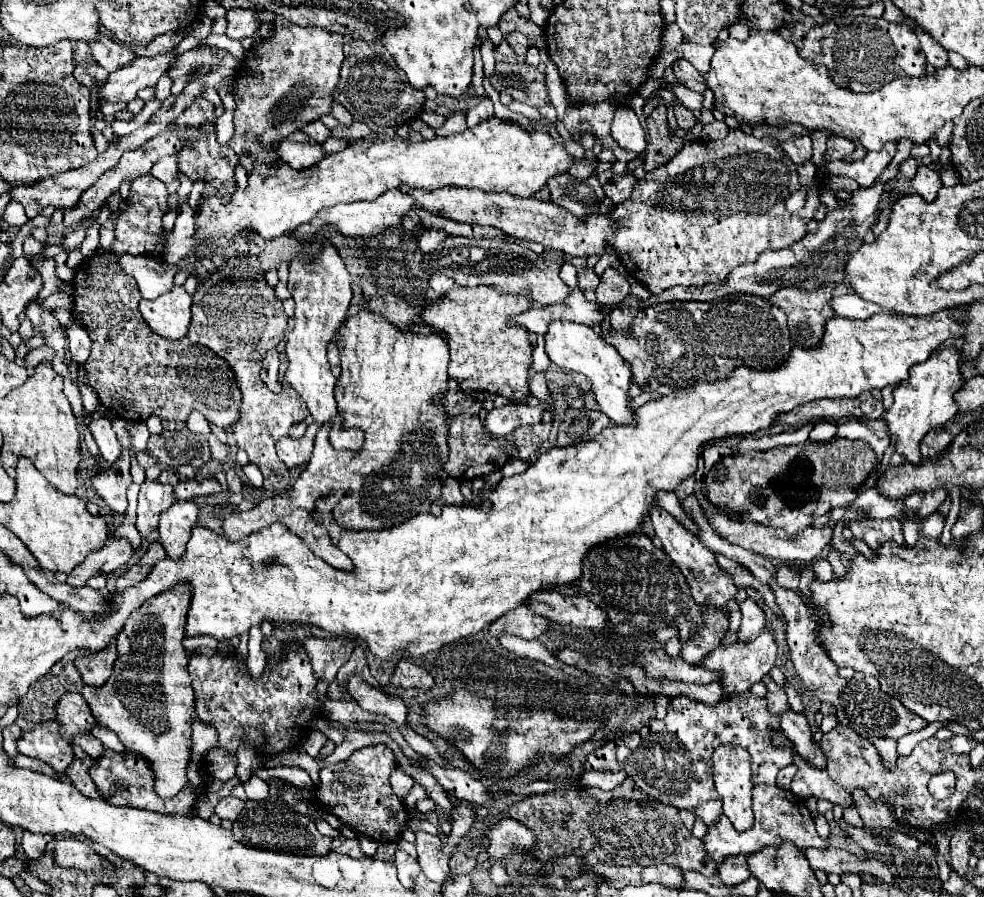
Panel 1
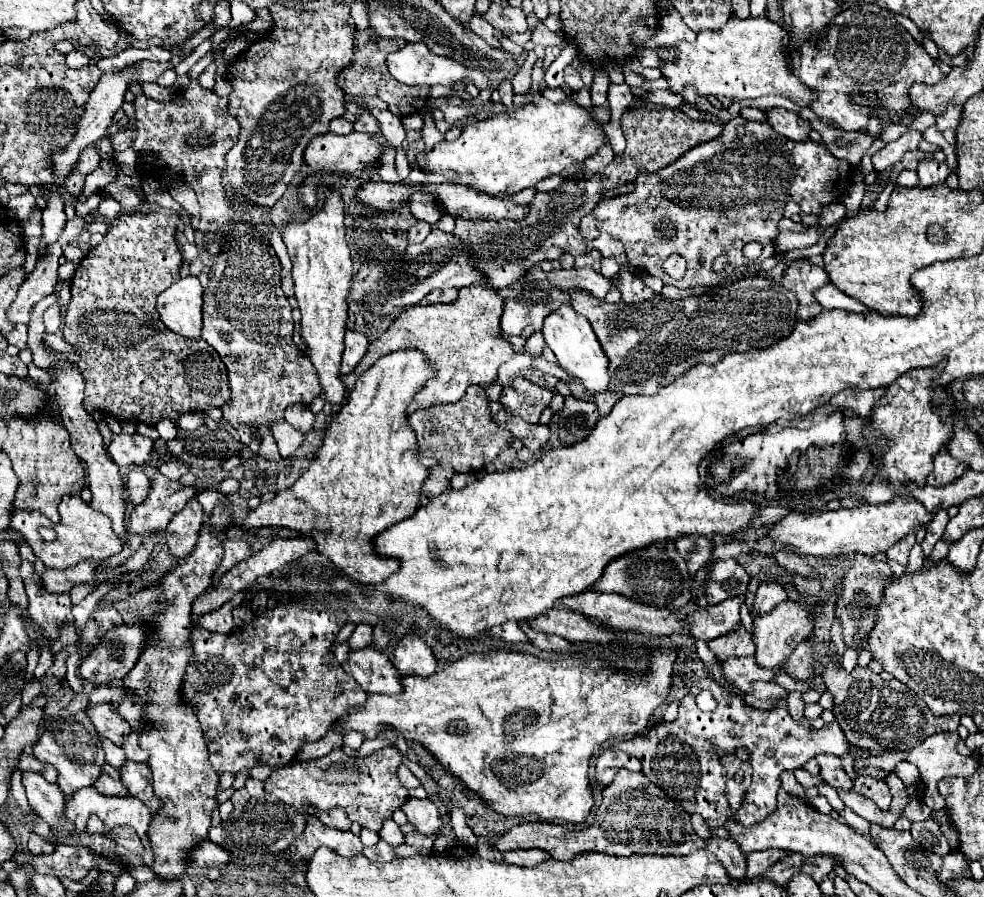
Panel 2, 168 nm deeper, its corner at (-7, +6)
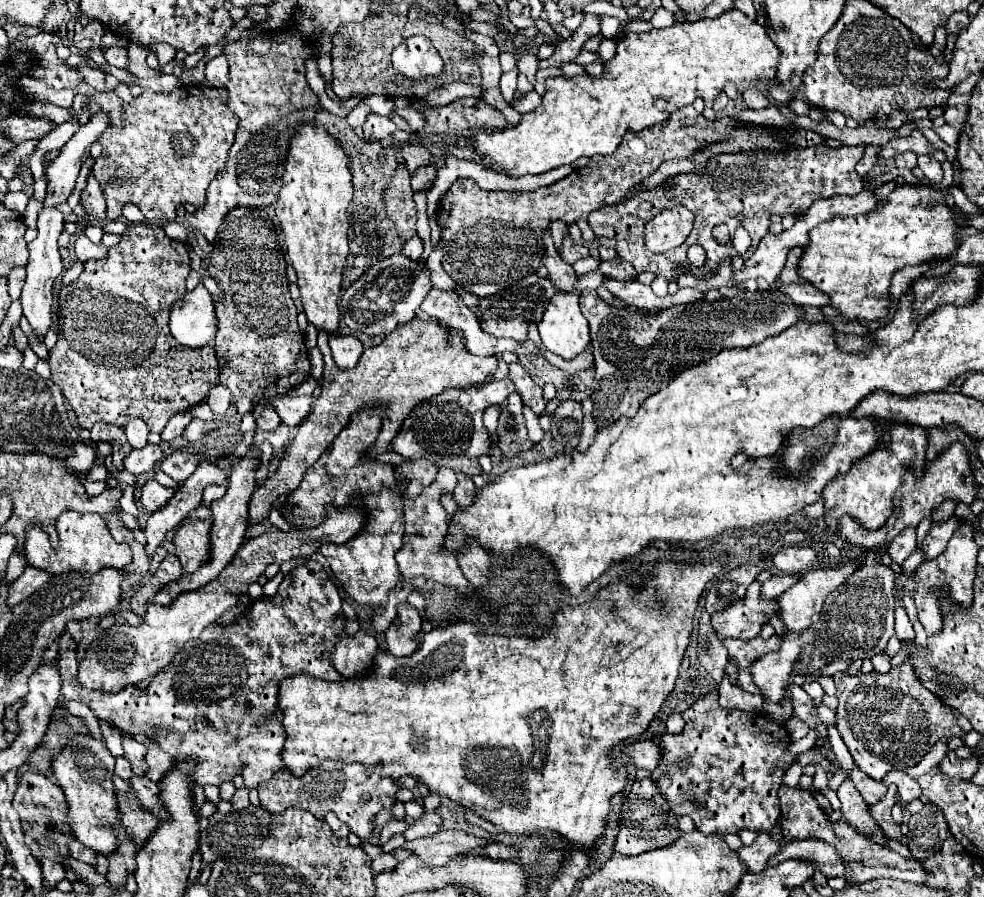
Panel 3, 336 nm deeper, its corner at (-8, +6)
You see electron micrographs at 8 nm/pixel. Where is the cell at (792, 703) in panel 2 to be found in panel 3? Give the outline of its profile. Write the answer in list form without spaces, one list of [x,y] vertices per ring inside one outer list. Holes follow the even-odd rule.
[[[790,718],[790,720],[786,722],[786,728],[788,728],[788,732],[790,732],[790,738],[792,738],[792,740],[804,738],[804,736],[810,732],[808,724],[804,724],[804,722],[802,722],[802,720],[798,720],[798,718]]]

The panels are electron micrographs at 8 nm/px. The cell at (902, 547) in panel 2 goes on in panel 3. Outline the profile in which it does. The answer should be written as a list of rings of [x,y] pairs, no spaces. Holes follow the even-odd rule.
[[[908,528],[902,534],[898,534],[888,546],[888,554],[892,562],[896,564],[902,564],[914,550],[916,550],[916,530],[914,528]]]

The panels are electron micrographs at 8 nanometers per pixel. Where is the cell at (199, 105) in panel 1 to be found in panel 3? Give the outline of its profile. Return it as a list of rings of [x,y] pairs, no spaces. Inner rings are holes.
[[[82,84],[82,90],[76,90],[76,92],[86,96],[90,102],[96,102],[98,106],[102,106],[102,110],[110,116],[110,126],[98,138],[98,142],[104,146],[104,152],[94,162],[94,168],[92,168],[106,196],[108,220],[119,219],[120,208],[126,202],[136,204],[150,222],[174,220],[176,208],[180,206],[180,202],[190,202],[196,208],[204,206],[208,184],[212,182],[212,178],[216,178],[218,170],[224,168],[228,150],[234,144],[234,134],[238,124],[236,114],[226,104],[224,88],[212,88],[206,84],[180,86],[170,94],[158,94],[146,88],[130,104],[122,102],[114,92],[98,92],[88,84]]]

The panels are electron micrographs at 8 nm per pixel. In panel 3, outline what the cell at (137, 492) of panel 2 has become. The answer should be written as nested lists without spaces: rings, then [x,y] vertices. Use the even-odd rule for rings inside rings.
[[[148,480],[148,482],[144,482],[142,488],[140,488],[140,502],[142,502],[142,506],[144,506],[148,512],[154,512],[154,510],[162,508],[162,506],[168,502],[168,498],[174,496],[174,492],[176,492],[176,490],[164,488],[164,486],[160,486],[156,480]]]

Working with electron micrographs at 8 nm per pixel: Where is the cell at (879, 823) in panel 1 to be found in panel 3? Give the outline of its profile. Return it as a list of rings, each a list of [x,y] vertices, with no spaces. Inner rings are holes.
[[[854,766],[852,774],[850,774],[850,780],[854,782],[854,786],[858,788],[858,792],[862,794],[862,798],[866,800],[866,804],[878,804],[884,794],[886,794],[886,786],[882,782],[876,782],[874,778],[868,778],[868,774],[864,774],[860,768]]]

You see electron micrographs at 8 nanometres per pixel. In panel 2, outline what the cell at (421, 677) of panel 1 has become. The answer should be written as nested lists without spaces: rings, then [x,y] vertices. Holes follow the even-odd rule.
[[[416,627],[412,632],[404,636],[394,650],[393,662],[397,664],[401,674],[419,674],[419,676],[431,676],[437,670],[437,660],[431,652],[431,648],[419,648],[427,646],[422,640]]]

